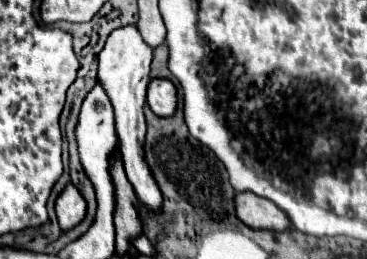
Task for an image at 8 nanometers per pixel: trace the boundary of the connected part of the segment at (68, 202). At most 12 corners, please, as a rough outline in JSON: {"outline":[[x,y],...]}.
{"outline":[[72,183],[56,199],[64,231],[84,219],[86,201]]}

